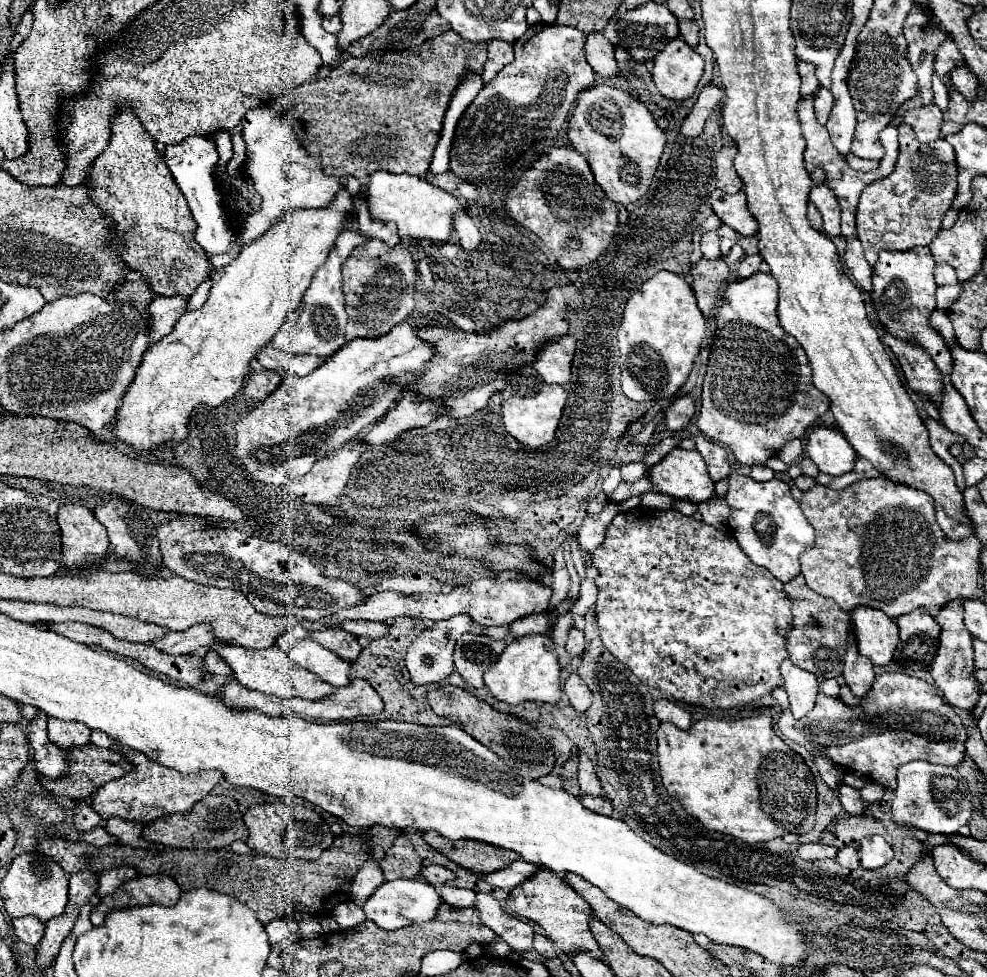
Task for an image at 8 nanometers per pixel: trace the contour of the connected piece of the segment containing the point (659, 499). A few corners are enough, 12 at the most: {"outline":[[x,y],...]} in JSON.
{"outline":[[657,493],[641,497],[641,503],[655,509],[673,509],[675,499]]}

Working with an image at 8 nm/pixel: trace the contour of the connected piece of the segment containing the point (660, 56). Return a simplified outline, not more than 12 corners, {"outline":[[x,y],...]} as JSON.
{"outline":[[677,37],[655,55],[663,97],[683,101],[703,75],[703,57]]}

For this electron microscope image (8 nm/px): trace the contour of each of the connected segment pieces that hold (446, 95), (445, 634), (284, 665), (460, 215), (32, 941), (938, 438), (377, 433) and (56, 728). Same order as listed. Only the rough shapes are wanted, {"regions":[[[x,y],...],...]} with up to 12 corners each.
{"regions":[[[489,43],[349,57],[271,107],[327,175],[423,177]],[[467,615],[437,621],[409,645],[415,685],[453,673],[453,647],[471,631]],[[213,643],[243,687],[277,697],[323,699],[333,691],[269,651]],[[457,211],[453,223],[466,253],[481,243],[479,229],[465,211]],[[33,917],[13,919],[19,941],[37,945],[45,925]],[[927,418],[931,448],[953,469],[957,487],[965,491],[963,467],[949,445],[965,443],[941,421]],[[409,395],[373,425],[365,443],[389,443],[409,429],[429,425],[441,403]],[[47,719],[51,743],[65,751],[91,743],[83,723]]]}

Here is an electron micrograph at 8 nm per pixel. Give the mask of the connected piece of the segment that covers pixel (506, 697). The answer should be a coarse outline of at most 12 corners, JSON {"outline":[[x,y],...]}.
{"outline":[[525,635],[483,675],[509,705],[559,703],[557,653],[547,635]]}

